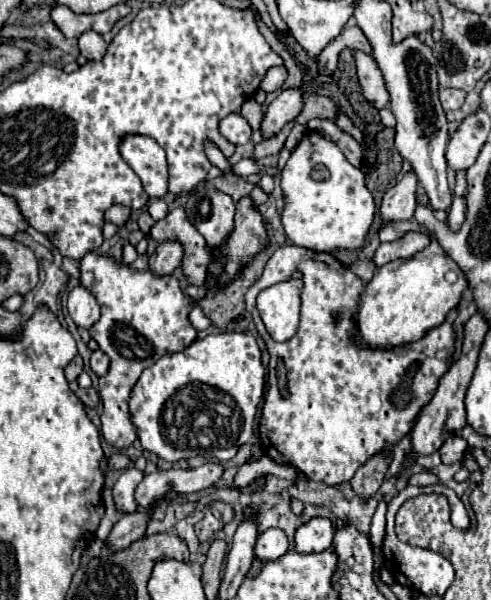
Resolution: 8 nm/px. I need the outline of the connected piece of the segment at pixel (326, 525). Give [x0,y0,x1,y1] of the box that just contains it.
[294,518,334,554]

